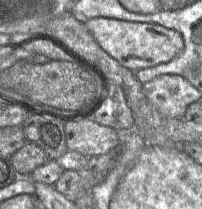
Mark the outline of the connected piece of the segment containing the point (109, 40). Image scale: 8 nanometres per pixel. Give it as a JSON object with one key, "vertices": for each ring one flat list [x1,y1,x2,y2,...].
{"vertices":[[104,17,91,18,84,24,101,48,131,71,167,63,184,49,184,40,178,31,158,24,129,22]]}

